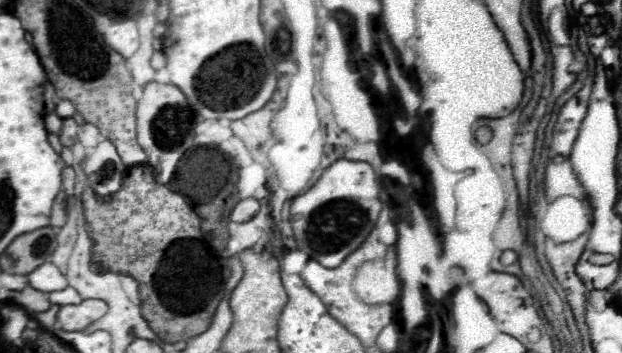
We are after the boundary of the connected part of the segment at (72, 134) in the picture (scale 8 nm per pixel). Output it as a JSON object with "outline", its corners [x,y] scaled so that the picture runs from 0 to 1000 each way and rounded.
{"outline":[[[106,334],[96,368],[96,402],[103,414],[116,414],[125,397],[125,351],[119,346],[119,334]]]}

